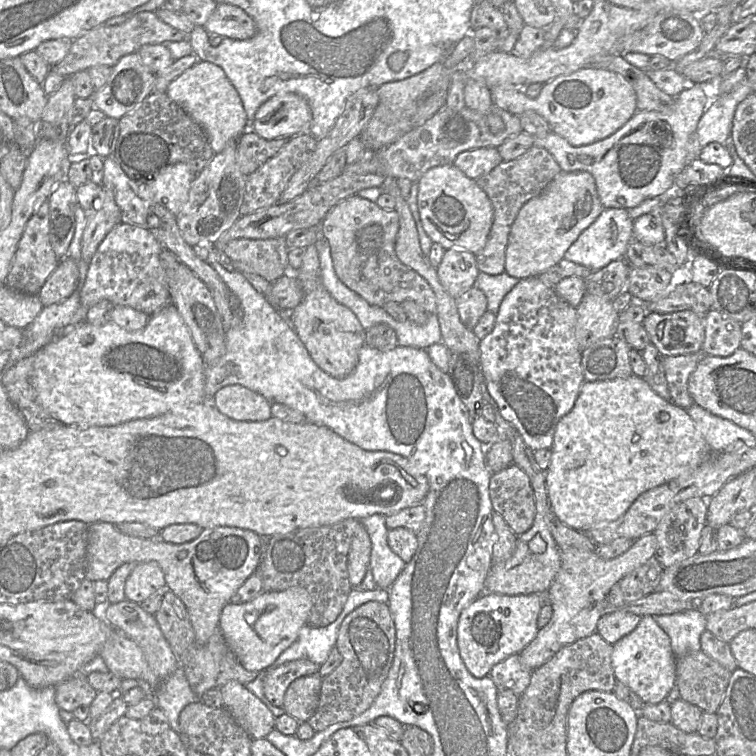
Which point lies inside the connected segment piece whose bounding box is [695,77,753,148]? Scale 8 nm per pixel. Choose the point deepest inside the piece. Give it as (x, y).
(715, 125)

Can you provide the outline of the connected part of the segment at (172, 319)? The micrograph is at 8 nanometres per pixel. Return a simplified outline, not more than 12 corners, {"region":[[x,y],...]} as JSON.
{"region":[[171,303],[84,321],[35,353],[40,405],[78,428],[207,401]]}

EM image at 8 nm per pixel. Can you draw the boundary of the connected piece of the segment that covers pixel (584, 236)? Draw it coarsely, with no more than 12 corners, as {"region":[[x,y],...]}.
{"region":[[669,199],[604,208],[564,259],[591,271],[625,258],[633,220]]}

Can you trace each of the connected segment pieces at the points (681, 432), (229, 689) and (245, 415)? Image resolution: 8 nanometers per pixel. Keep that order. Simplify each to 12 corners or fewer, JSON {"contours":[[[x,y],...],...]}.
{"contours":[[[644,378],[581,386],[545,471],[587,534],[713,453]],[[243,684],[220,688],[223,707],[254,739],[275,728],[272,712]],[[241,385],[219,389],[210,402],[235,421],[271,417],[271,403]]]}

